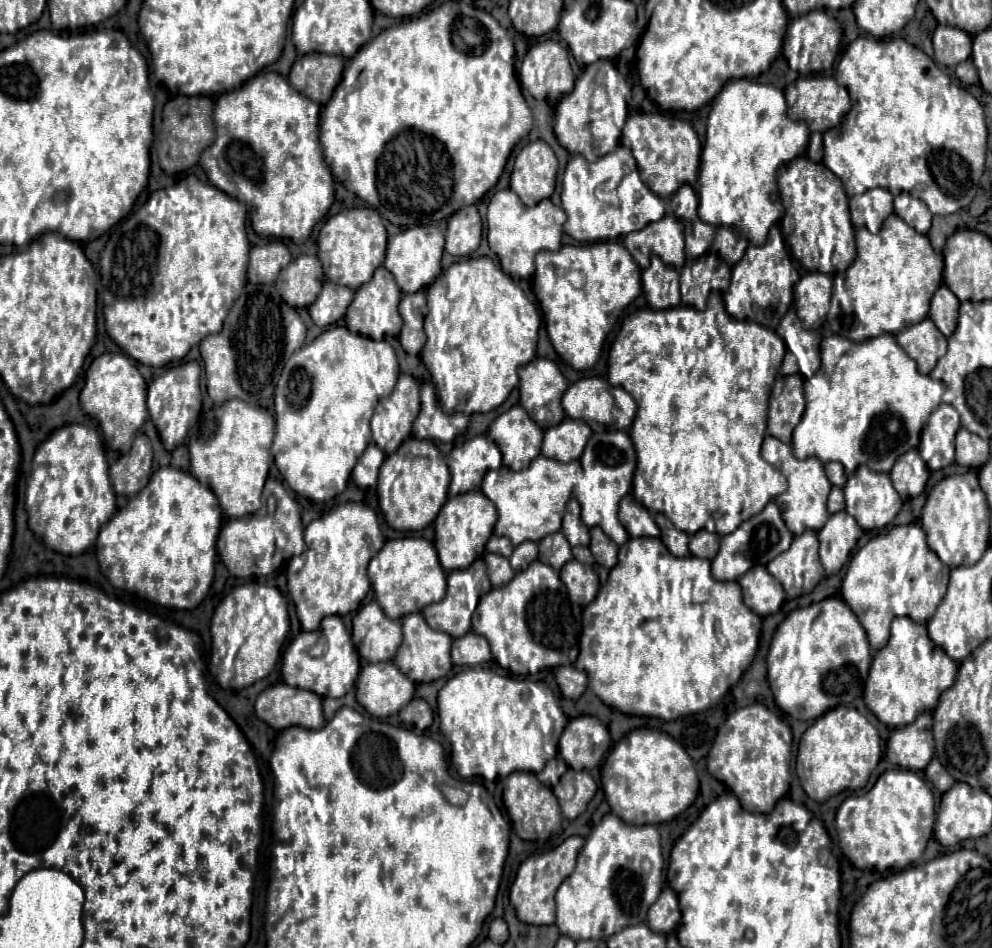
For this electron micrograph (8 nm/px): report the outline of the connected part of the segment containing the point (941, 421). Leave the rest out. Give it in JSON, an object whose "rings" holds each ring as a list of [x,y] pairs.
{"rings":[[[940,403],[930,413],[930,421],[920,435],[918,451],[932,471],[948,467],[954,461],[954,435],[958,429],[960,417],[952,405]]]}

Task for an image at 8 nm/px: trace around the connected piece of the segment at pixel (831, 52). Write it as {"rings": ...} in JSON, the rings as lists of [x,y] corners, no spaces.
{"rings":[[[812,11],[790,22],[788,33],[785,34],[782,54],[790,69],[798,71],[800,75],[818,73],[832,67],[838,53],[840,39],[842,39],[840,23],[834,17],[830,17],[826,11]]]}

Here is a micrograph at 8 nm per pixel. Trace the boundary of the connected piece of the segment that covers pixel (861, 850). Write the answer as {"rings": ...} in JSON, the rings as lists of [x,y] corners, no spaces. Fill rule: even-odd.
{"rings":[[[884,771],[866,795],[848,797],[836,813],[836,829],[842,853],[854,867],[898,872],[918,861],[934,829],[934,795],[914,771]]]}

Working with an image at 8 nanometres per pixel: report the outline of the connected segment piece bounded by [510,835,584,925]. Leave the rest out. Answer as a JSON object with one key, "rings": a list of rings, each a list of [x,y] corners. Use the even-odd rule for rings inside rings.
{"rings":[[[574,835],[574,837],[568,837],[556,849],[552,849],[550,853],[532,855],[520,865],[516,873],[516,881],[512,883],[512,889],[510,889],[510,903],[516,909],[516,915],[522,923],[528,923],[528,925],[552,925],[554,923],[556,919],[554,893],[560,881],[564,881],[564,877],[572,873],[582,845],[584,845],[584,839],[580,835]]]}

